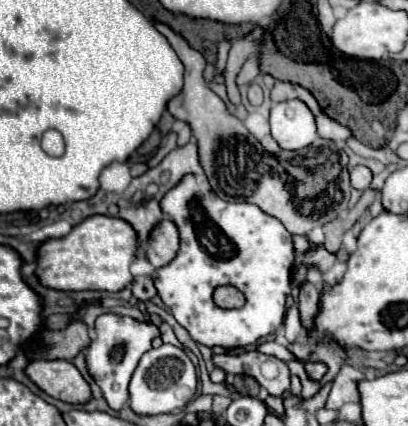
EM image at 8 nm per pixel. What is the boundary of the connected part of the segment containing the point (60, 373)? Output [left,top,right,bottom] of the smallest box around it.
[25,360,91,404]

